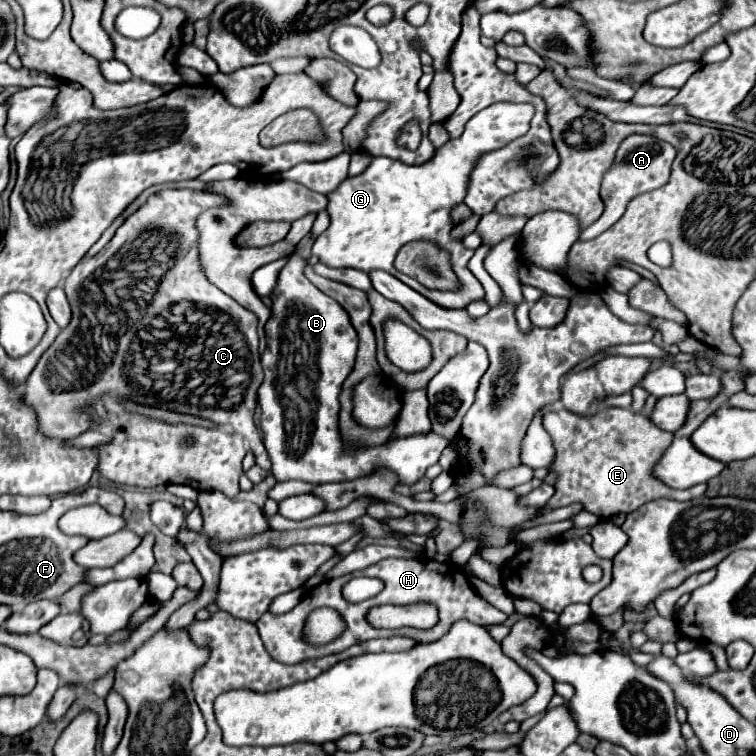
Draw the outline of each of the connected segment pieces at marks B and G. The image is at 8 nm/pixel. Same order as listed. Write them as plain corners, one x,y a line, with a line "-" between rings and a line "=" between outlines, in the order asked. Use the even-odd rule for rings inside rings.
290,253
288,263
280,271
280,281
274,293
272,317
266,323
266,337
268,347
262,353
262,367
264,367
264,381
258,389
258,401
262,407
260,413
260,429
264,435
264,445
268,449
272,461
272,475
276,481
286,479
300,479
312,485
322,483
342,483
354,481
360,477
370,477
378,469
388,469
396,473
400,485
414,485
418,483
426,469
438,463
442,451
448,447
448,441
434,431
412,435
412,437
398,437
386,441
386,445
378,447
348,447
342,441
340,427
338,427
338,413
340,413
340,389
344,379
354,367
356,347
358,347
358,333
350,323
348,313
326,293
322,293
316,285
312,285
304,277
306,259
300,253
=
492,103
466,123
464,133
458,139
444,143
440,149
436,149
434,157
422,165
406,165
388,157
372,157
364,173
344,179
342,185
328,195
326,211
330,213
330,227
318,235
312,253
328,267
352,267
366,273
382,269
404,281
406,275
398,273
394,267
398,251
412,241
434,241
440,249
450,253
450,265
460,283
458,289
430,291
420,283
410,287
430,301
444,305
446,309
460,309
474,299
484,299
480,281
468,271
468,261
474,251
466,249
460,241
452,241
448,209
464,201
468,175
476,159
482,153
500,149
508,141
524,135
532,115
534,107
528,103

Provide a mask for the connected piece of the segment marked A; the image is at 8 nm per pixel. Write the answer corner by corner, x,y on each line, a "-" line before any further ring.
639,134
628,135
618,147
616,165
602,179
600,195
604,201
604,213
596,223
592,223
592,227
588,227
580,233
580,241
596,239
604,231
608,231
624,215
628,201
634,199
636,195
642,195
642,193
648,193
648,191
654,191
654,189
666,185
670,179
670,165
674,161
674,157
676,157
676,149
656,137

